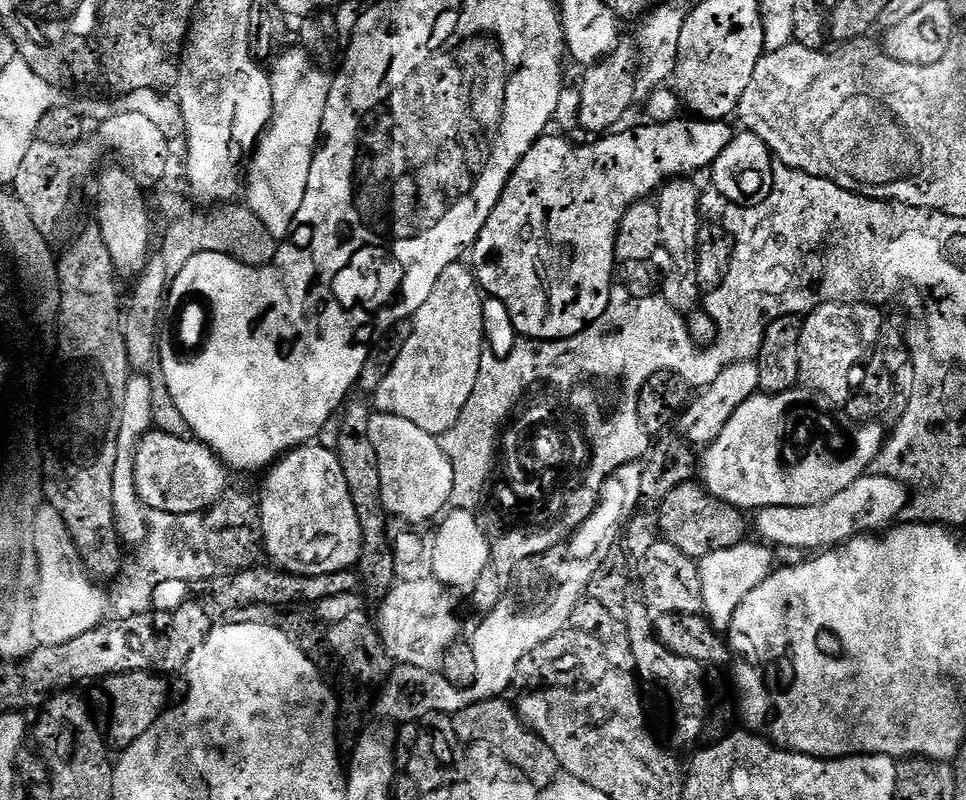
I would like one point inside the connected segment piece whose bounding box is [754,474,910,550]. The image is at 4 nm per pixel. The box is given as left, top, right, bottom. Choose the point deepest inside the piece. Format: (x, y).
(866, 507)

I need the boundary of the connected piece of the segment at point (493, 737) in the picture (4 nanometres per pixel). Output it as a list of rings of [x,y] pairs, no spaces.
[[[503,699],[485,700],[462,709],[453,717],[452,732],[459,743],[462,741],[466,742],[465,744],[473,744],[482,741],[490,745],[508,764],[514,765],[534,784],[549,783],[556,774],[555,756],[544,754],[539,737],[525,726],[513,707],[511,710]]]

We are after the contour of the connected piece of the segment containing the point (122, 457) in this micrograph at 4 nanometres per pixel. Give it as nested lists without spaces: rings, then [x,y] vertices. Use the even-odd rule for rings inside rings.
[[[136,374],[129,379],[126,386],[126,402],[122,402],[122,418],[118,426],[118,454],[114,462],[114,490],[112,491],[112,523],[116,526],[116,535],[125,545],[139,546],[148,532],[144,511],[146,505],[136,492],[136,447],[138,442],[153,427],[152,411],[150,410],[150,382],[147,375]]]

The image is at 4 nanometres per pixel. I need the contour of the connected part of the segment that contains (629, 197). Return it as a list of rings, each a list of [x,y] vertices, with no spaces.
[[[677,118],[669,124],[655,124],[644,122],[641,128],[632,128],[629,132],[613,131],[611,134],[601,135],[593,144],[584,144],[581,148],[575,148],[568,140],[563,140],[560,136],[545,134],[536,140],[526,150],[526,154],[516,163],[516,168],[512,171],[512,177],[504,184],[504,192],[500,195],[500,200],[494,206],[490,218],[484,224],[479,238],[470,249],[472,255],[471,271],[476,277],[477,284],[491,299],[502,302],[502,306],[510,314],[514,322],[517,333],[521,337],[530,340],[553,341],[558,336],[571,336],[575,328],[586,323],[600,322],[605,319],[610,305],[614,300],[614,287],[612,288],[612,271],[617,271],[616,245],[618,243],[616,235],[624,222],[626,210],[632,204],[641,203],[645,199],[644,192],[655,193],[657,189],[669,180],[677,177],[695,177],[695,172],[711,169],[712,164],[730,146],[734,135],[734,129],[728,120],[701,120],[699,118],[688,118],[684,120]]]

